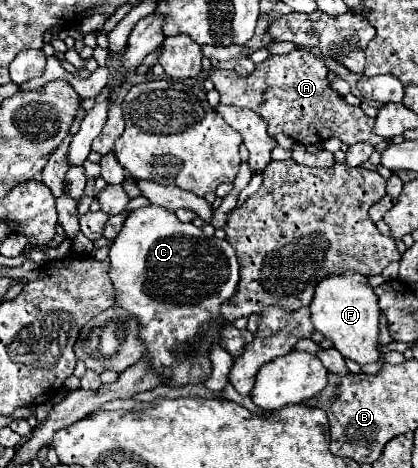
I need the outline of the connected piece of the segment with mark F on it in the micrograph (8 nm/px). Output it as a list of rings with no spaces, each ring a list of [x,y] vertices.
[[[343,272],[343,274],[329,274],[323,278],[311,302],[311,320],[315,322],[315,330],[323,332],[327,340],[345,356],[355,360],[357,364],[369,364],[379,360],[377,338],[379,338],[379,306],[373,288],[367,282],[367,276],[357,272]]]

